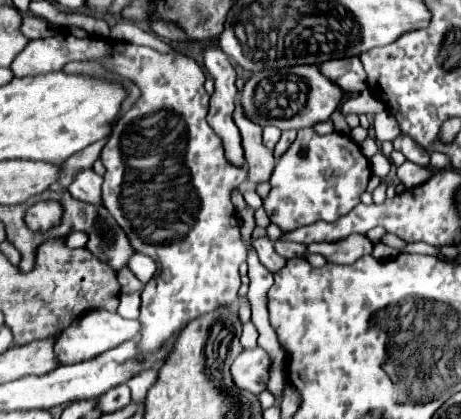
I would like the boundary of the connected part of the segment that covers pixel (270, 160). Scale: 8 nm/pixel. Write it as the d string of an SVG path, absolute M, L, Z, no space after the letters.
M237 98L237 108L233 114L233 120L241 132L241 138L243 138L245 162L249 166L249 180L253 184L267 182L275 168L275 158L273 158L273 152L269 148L265 148L261 142L261 128L245 118L239 98Z

